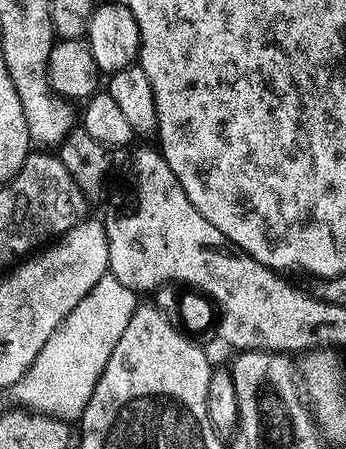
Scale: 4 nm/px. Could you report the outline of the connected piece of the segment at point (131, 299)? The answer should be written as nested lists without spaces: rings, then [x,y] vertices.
[[[109,274],[102,276],[76,310],[60,322],[52,338],[44,342],[44,350],[36,354],[32,366],[17,380],[16,388],[22,391],[19,405],[58,420],[81,421],[88,398],[92,398],[92,390],[96,390],[96,382],[104,374],[108,358],[112,358],[112,350],[116,350],[116,342],[120,342],[139,303],[139,297],[124,282]]]

